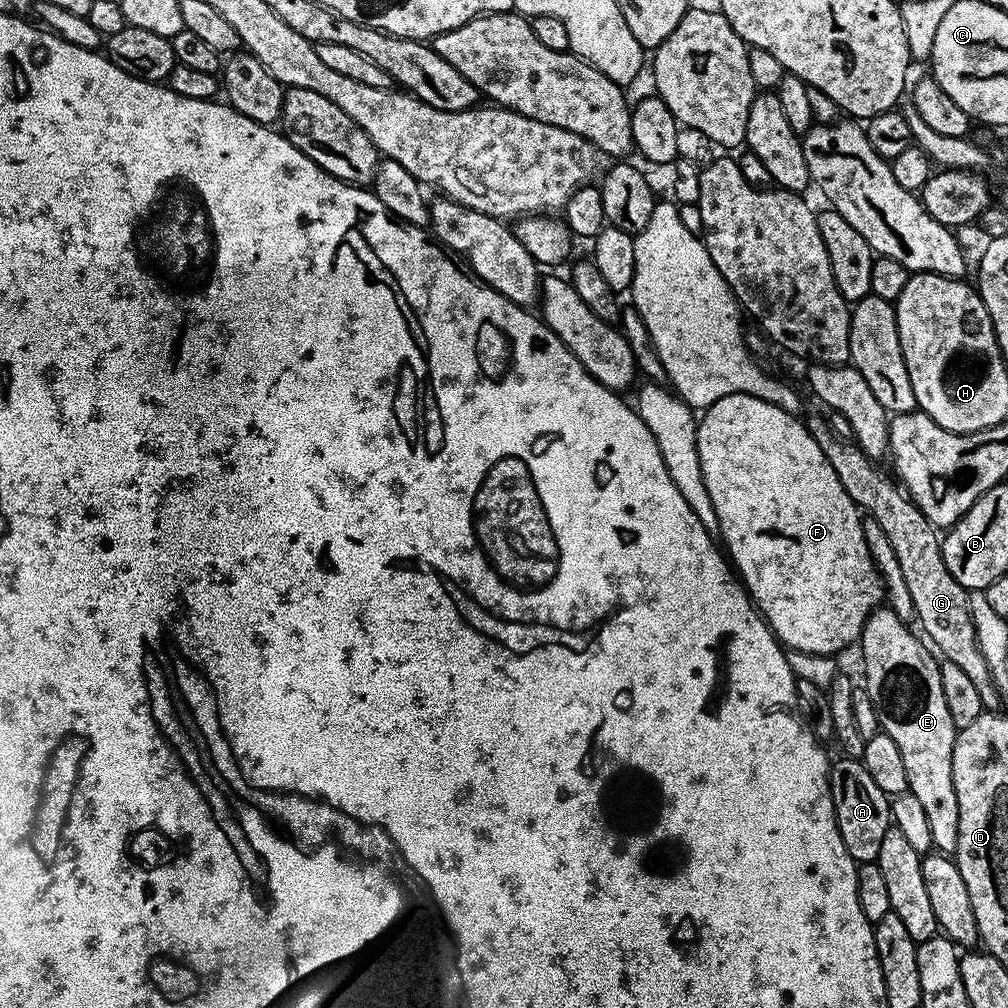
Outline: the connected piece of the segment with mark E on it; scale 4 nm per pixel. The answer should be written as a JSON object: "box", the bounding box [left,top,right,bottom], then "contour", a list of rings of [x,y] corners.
{"box":[858,606,958,854],"contour":[[[887,606],[878,607],[868,615],[858,641],[860,656],[864,659],[862,684],[868,689],[881,729],[890,734],[890,738],[894,738],[898,751],[902,754],[908,778],[908,792],[918,798],[922,810],[926,810],[933,849],[940,854],[952,854],[958,846],[958,794],[954,794],[952,777],[952,755],[958,729],[950,716],[950,709],[946,706],[946,697],[942,692],[941,661],[934,655],[933,649],[915,631],[912,633],[908,628],[911,627],[905,620],[898,618],[898,614],[894,614],[894,610]]]}

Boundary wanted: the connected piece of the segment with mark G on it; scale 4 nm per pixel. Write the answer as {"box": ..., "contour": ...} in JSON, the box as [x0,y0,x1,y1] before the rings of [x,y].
{"box":[806,415,1000,710],"contour":[[[823,415],[807,417],[806,423],[814,442],[822,446],[826,462],[834,466],[834,474],[838,474],[842,490],[846,490],[856,507],[872,516],[874,522],[882,526],[886,538],[890,538],[890,546],[898,557],[902,578],[906,581],[910,599],[914,602],[915,623],[920,624],[919,631],[926,637],[927,643],[943,659],[954,662],[974,682],[984,710],[999,709],[1000,695],[992,681],[990,666],[986,666],[986,658],[982,658],[982,650],[978,646],[974,630],[968,601],[970,592],[956,581],[950,570],[946,570],[946,558],[942,558],[941,533],[929,522],[926,514],[922,514],[922,510],[913,502],[911,496],[902,491],[901,485],[895,479],[890,480],[879,468],[881,465],[871,460],[859,444],[835,436]]]}

